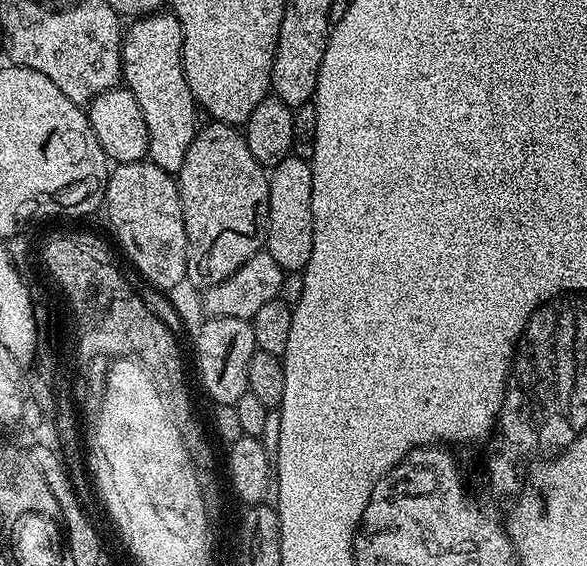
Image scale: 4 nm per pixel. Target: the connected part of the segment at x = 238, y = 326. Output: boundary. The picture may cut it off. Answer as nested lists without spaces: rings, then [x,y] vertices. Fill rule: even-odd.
[[[210,317],[198,329],[194,357],[198,360],[198,377],[215,406],[234,405],[248,391],[248,362],[255,351],[254,332],[249,321]]]

